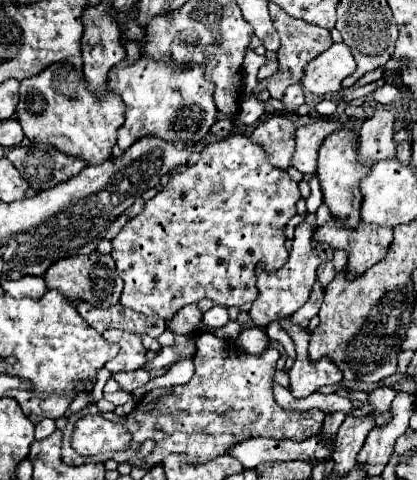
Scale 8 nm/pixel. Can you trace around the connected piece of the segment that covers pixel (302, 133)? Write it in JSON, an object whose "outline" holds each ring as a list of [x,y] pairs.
{"outline":[[[318,120],[306,126],[300,126],[296,130],[296,152],[292,158],[292,166],[300,170],[302,174],[314,174],[316,172],[316,156],[322,140],[338,130],[340,124]]]}

